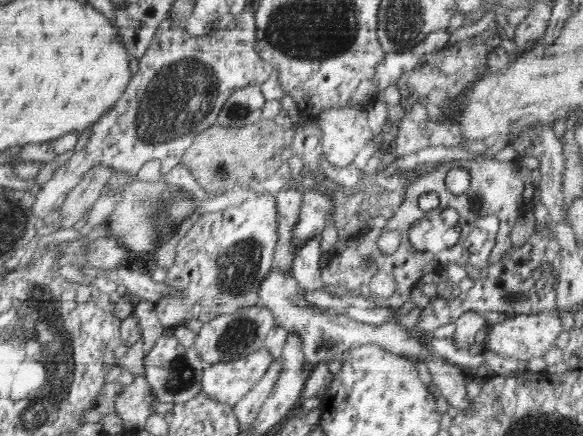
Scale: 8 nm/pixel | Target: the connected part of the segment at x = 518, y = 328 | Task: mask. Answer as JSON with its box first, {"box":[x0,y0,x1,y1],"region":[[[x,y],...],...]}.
{"box":[485,312,562,360],"region":[[[543,312],[535,315],[516,315],[506,320],[488,324],[485,338],[486,348],[504,358],[526,360],[538,358],[554,345],[554,340],[562,332],[562,323],[556,313]]]}

